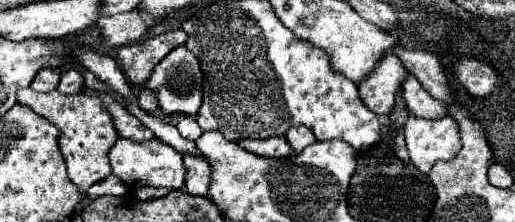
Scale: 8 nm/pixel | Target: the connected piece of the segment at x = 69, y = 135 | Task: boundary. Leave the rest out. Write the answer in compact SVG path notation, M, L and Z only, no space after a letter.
M30 87L18 91L18 103L30 107L34 113L46 117L60 129L58 147L62 151L62 157L68 167L70 181L78 187L78 193L84 197L86 189L104 177L110 175L110 163L108 163L108 151L118 139L118 133L114 129L114 123L106 109L102 107L98 97L90 97L86 93L76 95L60 95L58 91L50 93L38 93Z

